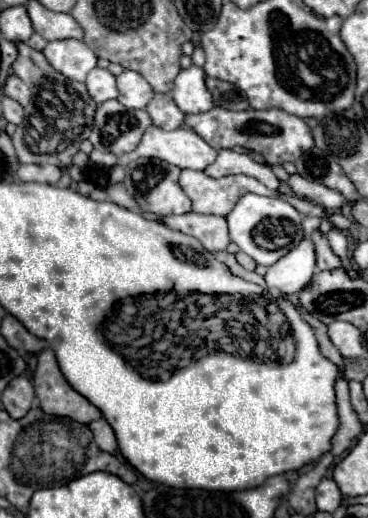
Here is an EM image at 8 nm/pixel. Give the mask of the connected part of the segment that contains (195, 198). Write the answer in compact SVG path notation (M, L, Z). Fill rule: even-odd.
M183 169L181 177L179 177L179 185L187 193L187 197L193 201L193 211L205 213L205 215L223 215L225 217L239 201L239 187L241 187L241 197L245 193L279 197L277 191L267 189L253 177L243 177L243 175L213 179L213 177L205 175L203 171Z

